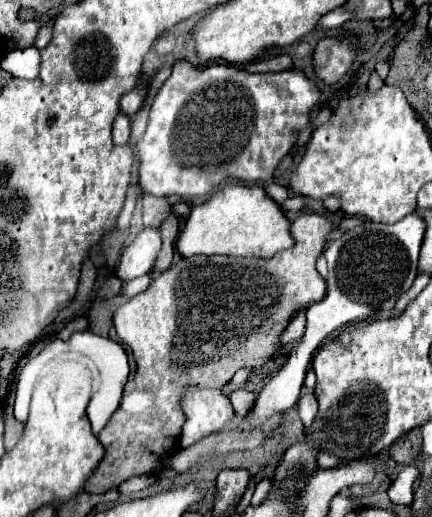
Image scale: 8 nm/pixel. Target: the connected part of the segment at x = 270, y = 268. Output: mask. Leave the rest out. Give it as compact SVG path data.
M301 214L291 224L295 246L277 252L273 258L183 258L181 262L165 270L157 280L153 280L145 292L133 296L117 308L117 312L113 314L113 324L119 340L133 352L133 358L137 362L133 388L141 388L141 392L123 392L123 400L117 412L99 432L97 438L105 446L105 456L87 478L85 492L103 494L131 476L151 474L153 470L163 468L169 460L169 452L179 444L181 426L185 422L179 400L185 388L189 384L221 388L233 378L239 368L251 366L255 370L279 350L277 340L295 312L325 296L325 280L319 276L315 262L325 250L331 228L333 222L325 216Z

